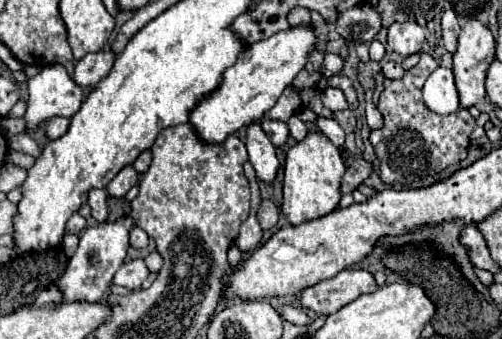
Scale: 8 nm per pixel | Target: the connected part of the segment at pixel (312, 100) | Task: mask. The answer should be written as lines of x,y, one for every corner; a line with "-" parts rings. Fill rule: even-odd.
308,89
308,91
302,91
302,101
304,105
308,105
316,115
320,117
328,117
328,119
334,119
334,113
324,109
322,101
320,101
320,91
318,89

